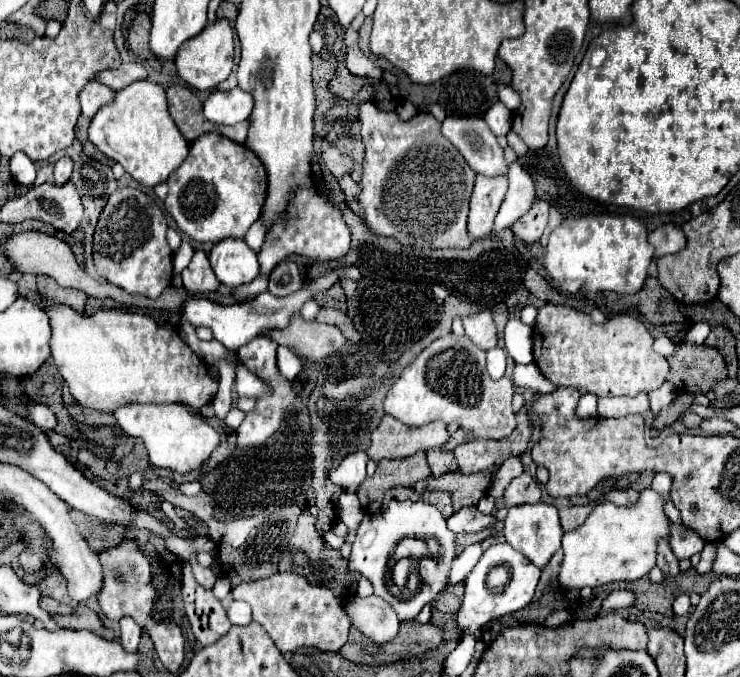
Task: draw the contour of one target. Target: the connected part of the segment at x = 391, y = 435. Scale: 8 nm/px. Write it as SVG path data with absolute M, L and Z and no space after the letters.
M384 416L380 426L372 432L368 456L378 462L382 458L406 458L418 450L440 448L448 440L446 426L444 422L430 422L410 428L392 416Z

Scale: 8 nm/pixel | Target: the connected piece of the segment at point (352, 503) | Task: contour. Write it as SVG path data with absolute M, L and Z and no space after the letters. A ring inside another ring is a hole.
M342 492L338 498L338 520L344 524L358 524L364 518L362 506L354 492Z

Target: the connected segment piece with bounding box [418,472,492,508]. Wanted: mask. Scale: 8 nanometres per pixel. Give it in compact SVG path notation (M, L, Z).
M462 472L444 474L440 478L428 478L418 484L418 490L448 490L452 494L452 506L476 506L482 496L486 496L490 488L492 476L490 472L476 472L472 476L464 476Z

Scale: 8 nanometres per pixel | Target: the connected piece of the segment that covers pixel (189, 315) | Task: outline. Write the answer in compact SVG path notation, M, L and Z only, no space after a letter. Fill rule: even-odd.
M340 266L338 270L332 270L332 272L326 272L322 276L318 276L310 286L304 286L302 290L286 296L286 298L280 298L280 296L274 296L270 292L262 292L256 296L256 300L252 302L246 302L246 304L234 304L234 306L220 306L212 300L190 300L184 304L184 312L182 312L182 318L192 322L194 326L208 326L212 332L214 332L214 338L218 342L222 342L226 348L230 350L238 350L240 346L244 346L246 342L250 342L252 338L264 334L266 330L272 330L272 328L286 328L288 326L288 320L290 320L290 314L294 312L300 312L302 304L306 300L310 300L316 292L324 292L328 290L336 280L340 278L352 278L352 280L358 280L362 274L360 274L360 268L358 266Z

